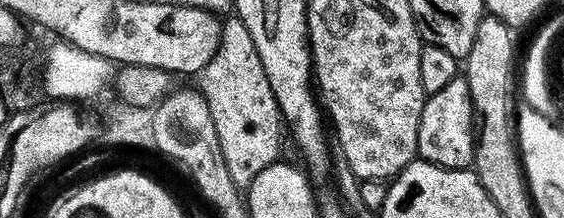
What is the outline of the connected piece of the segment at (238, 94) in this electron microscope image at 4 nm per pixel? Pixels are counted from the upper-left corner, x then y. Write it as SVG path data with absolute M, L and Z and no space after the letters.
M231 16L223 21L220 46L198 80L198 90L210 108L228 172L238 187L247 188L264 167L279 159L284 122L256 44L242 19Z

